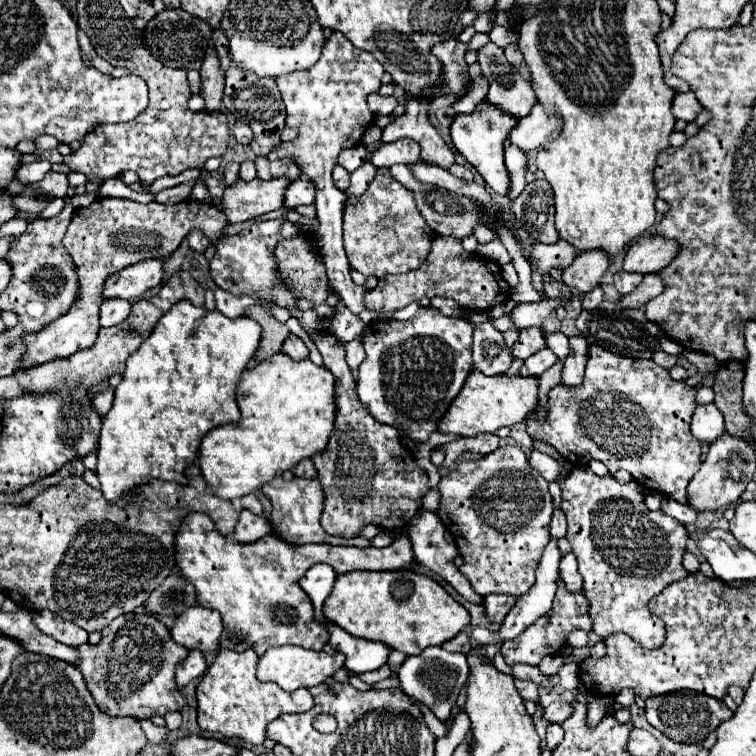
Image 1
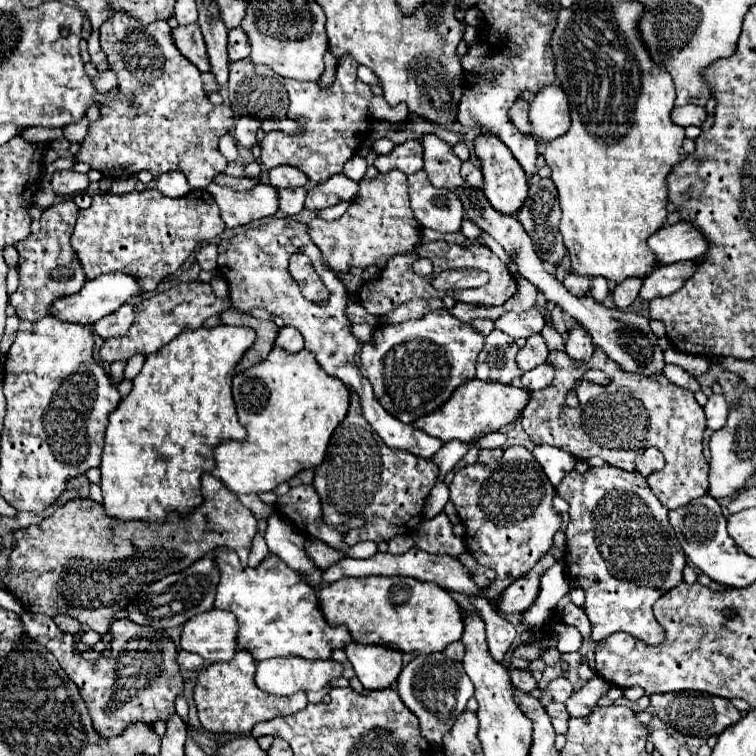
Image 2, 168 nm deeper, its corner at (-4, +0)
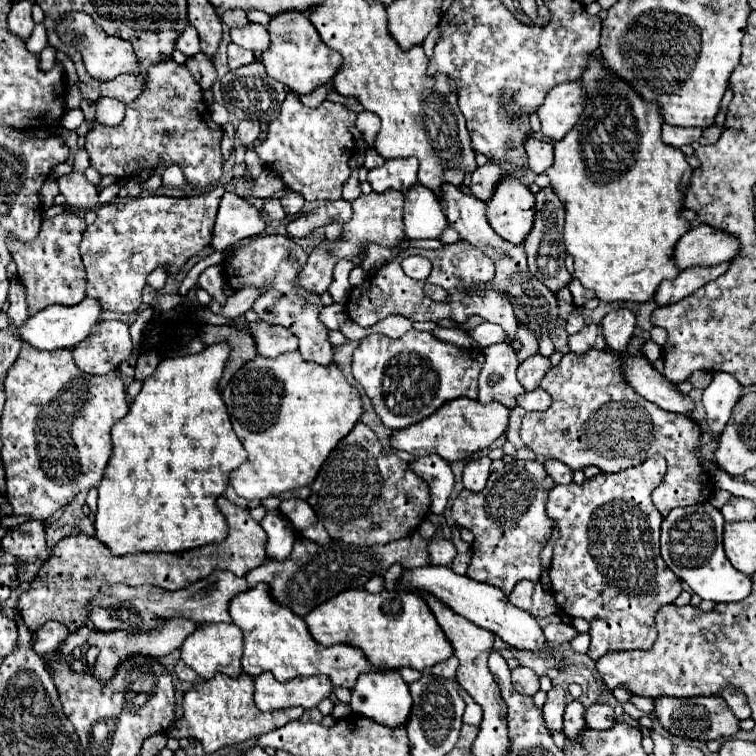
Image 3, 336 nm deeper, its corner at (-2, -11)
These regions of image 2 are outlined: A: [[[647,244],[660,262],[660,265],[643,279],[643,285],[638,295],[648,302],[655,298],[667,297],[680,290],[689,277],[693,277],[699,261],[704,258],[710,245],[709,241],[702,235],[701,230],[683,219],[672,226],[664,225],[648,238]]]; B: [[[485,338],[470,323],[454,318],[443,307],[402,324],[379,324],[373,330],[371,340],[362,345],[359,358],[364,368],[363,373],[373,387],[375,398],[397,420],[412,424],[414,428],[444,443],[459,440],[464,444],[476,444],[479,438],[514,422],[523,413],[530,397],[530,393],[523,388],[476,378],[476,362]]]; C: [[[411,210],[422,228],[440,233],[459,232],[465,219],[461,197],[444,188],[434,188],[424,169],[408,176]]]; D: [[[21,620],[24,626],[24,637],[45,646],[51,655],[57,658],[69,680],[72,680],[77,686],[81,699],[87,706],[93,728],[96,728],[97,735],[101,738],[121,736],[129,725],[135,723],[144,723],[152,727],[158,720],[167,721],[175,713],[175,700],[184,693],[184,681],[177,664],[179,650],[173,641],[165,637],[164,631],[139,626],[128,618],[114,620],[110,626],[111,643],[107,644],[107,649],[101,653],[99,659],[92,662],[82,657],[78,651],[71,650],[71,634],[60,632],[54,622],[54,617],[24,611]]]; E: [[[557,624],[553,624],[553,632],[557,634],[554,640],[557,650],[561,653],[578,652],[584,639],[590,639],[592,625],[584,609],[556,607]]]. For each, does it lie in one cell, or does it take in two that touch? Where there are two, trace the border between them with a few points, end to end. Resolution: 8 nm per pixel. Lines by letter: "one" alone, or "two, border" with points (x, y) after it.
A: two, border (698, 261), (685, 260), (660, 265)
B: two, border (475, 378), (464, 381), (434, 411), (422, 415), (411, 423)
C: one
D: one
E: two, border (557, 619), (572, 625), (583, 639)

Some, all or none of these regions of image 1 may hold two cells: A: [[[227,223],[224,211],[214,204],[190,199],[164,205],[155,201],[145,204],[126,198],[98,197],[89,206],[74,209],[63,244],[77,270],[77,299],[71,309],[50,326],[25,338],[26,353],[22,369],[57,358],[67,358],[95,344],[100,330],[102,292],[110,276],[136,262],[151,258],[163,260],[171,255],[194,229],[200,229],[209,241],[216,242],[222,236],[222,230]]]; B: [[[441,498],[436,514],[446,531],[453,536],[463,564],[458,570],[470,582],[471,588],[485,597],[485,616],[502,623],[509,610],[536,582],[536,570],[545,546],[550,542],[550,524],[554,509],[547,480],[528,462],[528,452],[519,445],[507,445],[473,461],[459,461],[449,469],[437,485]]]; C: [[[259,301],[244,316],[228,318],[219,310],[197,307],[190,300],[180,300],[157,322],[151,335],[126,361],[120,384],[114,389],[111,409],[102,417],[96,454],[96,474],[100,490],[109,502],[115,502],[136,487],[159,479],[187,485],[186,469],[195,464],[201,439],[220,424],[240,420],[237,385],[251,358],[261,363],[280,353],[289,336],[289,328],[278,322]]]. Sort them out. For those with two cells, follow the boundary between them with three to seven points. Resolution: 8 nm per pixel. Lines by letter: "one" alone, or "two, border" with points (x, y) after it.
A: one
B: two, border (483, 596), (489, 593), (504, 593), (517, 597)
C: two, border (244, 316), (246, 315), (254, 319), (261, 329), (260, 341), (253, 357)

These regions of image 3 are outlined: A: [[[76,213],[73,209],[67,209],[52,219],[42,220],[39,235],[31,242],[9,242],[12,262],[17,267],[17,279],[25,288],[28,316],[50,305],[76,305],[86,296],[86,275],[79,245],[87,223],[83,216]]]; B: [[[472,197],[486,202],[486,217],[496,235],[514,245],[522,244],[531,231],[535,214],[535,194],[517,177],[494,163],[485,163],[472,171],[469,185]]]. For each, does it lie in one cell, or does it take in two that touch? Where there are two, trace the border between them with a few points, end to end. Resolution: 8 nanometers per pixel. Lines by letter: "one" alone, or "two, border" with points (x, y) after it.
A: one
B: two, border (508, 173), (495, 184), (487, 201)

